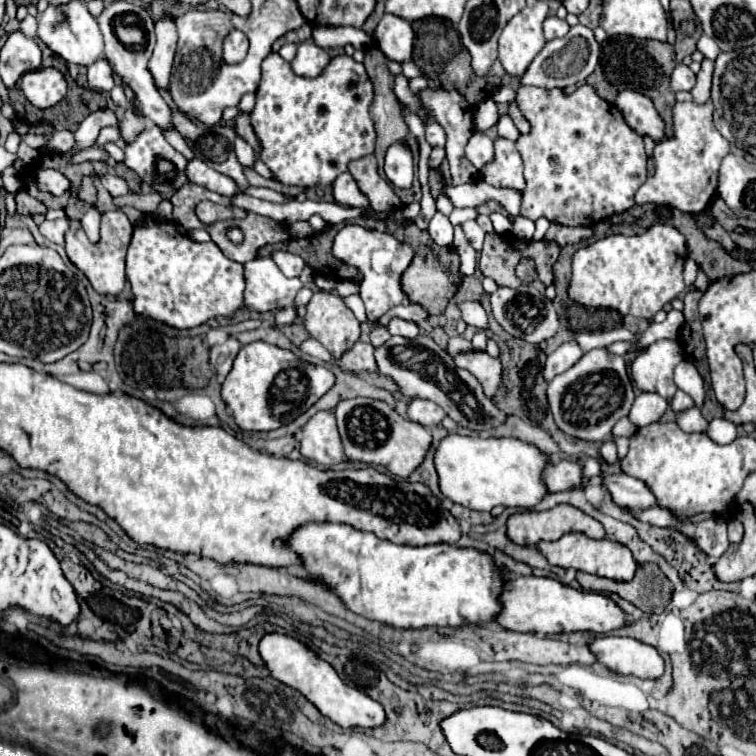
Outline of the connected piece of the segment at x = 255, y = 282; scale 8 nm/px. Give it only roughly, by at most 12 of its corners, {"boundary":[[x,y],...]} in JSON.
{"boundary":[[271,258],[245,264],[245,306],[291,306],[303,288]]}

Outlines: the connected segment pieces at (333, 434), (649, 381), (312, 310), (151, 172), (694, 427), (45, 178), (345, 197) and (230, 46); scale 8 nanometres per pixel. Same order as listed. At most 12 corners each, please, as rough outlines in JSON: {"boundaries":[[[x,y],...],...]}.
{"boundaries":[[[333,412],[303,426],[299,452],[319,464],[345,462]],[[657,340],[631,364],[641,392],[671,400],[677,340]],[[315,292],[303,326],[337,360],[361,334],[343,298]],[[157,126],[125,148],[125,164],[163,198],[187,184],[187,160]],[[699,408],[677,414],[677,424],[685,432],[705,432],[707,420]],[[39,168],[33,178],[41,192],[61,196],[69,190],[57,170]],[[349,172],[333,184],[335,202],[349,208],[369,206]],[[233,30],[223,42],[223,60],[244,60],[249,42]]]}

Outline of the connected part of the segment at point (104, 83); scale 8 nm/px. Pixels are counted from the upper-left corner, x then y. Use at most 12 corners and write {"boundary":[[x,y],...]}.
{"boundary":[[105,60],[89,66],[89,88],[109,92],[113,70]]}

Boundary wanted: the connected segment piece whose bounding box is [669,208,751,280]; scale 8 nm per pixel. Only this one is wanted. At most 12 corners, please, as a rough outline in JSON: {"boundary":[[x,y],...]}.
{"boundary":[[673,208],[669,224],[685,236],[693,258],[711,280],[751,272],[705,238],[691,214]]}

